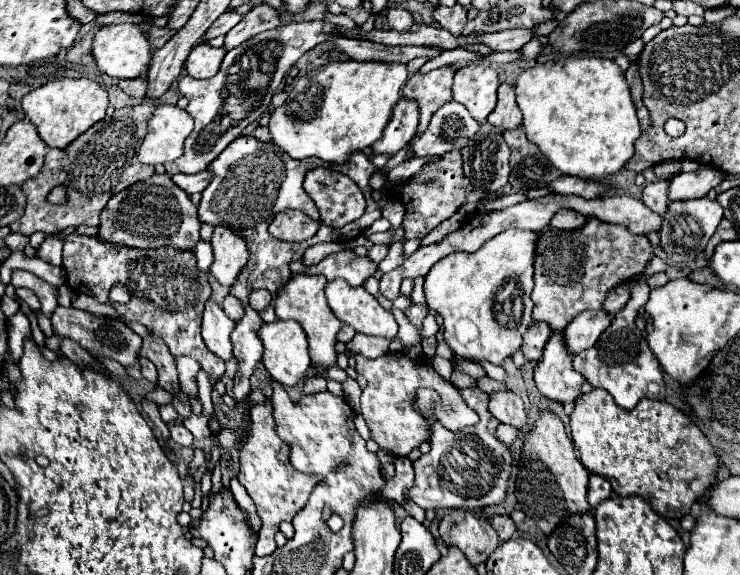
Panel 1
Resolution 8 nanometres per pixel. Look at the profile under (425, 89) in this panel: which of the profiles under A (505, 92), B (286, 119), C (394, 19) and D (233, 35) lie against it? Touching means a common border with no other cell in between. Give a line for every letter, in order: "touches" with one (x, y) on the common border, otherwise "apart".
A: apart
B: touches (404, 84)
C: apart
D: apart

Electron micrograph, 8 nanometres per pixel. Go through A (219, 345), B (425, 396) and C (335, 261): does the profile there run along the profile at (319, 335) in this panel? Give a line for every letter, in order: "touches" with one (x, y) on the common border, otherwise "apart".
A: apart
B: apart
C: touches (311, 274)

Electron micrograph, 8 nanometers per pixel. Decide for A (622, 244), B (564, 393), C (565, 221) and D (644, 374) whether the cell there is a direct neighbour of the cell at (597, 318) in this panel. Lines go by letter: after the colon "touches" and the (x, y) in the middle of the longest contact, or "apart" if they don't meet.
A: touches (578, 314)
B: touches (565, 344)
C: apart
D: touches (597, 339)

